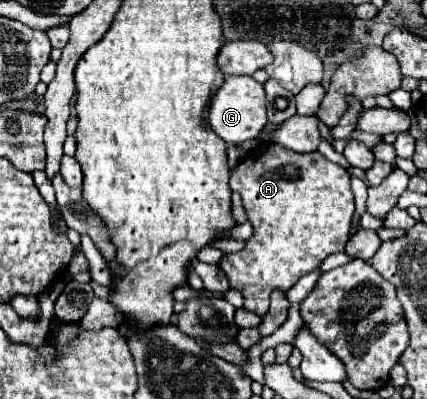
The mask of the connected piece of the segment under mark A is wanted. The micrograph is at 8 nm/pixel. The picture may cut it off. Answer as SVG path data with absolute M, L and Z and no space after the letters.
M261 143L251 153L231 169L229 185L243 199L253 235L239 253L225 253L219 267L225 271L231 289L243 293L243 307L263 317L273 289L289 291L325 257L343 251L355 205L347 171L321 153L301 155L273 143Z

